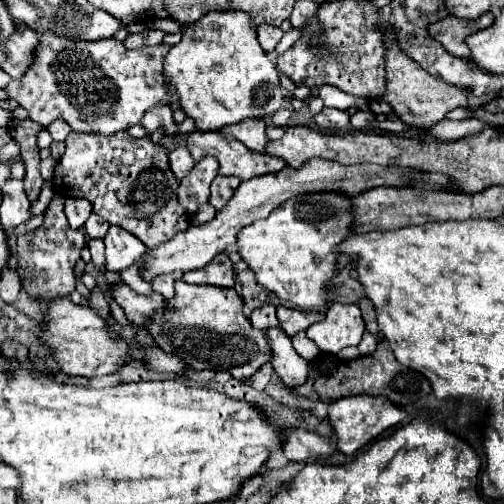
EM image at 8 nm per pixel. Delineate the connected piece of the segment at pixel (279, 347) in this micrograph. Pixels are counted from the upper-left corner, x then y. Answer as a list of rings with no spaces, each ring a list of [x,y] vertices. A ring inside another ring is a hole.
[[[272,327],[266,333],[272,347],[272,367],[276,375],[286,387],[302,385],[308,379],[308,361],[294,351],[290,337],[282,329]]]

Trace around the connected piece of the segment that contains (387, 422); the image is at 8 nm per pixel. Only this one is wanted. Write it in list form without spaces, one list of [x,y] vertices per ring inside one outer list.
[[[350,395],[350,397],[336,399],[334,403],[328,405],[328,421],[334,429],[334,435],[338,441],[338,451],[342,451],[346,455],[356,453],[358,449],[362,449],[364,445],[374,441],[382,431],[398,425],[404,417],[406,417],[406,413],[402,409],[398,409],[396,405],[392,405],[392,401],[388,401],[386,397]]]

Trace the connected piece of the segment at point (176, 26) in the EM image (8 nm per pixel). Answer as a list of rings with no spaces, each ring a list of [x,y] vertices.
[[[168,17],[168,19],[158,19],[156,21],[156,29],[164,31],[164,33],[178,33],[178,31],[182,31],[182,25]]]

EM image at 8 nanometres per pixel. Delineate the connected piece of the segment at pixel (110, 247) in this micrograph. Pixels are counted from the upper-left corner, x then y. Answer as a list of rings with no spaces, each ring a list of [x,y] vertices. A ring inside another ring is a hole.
[[[110,227],[104,237],[104,243],[106,243],[106,269],[108,271],[122,271],[130,267],[132,263],[140,259],[140,255],[146,249],[146,245],[138,237],[132,237],[132,233],[120,227]]]

